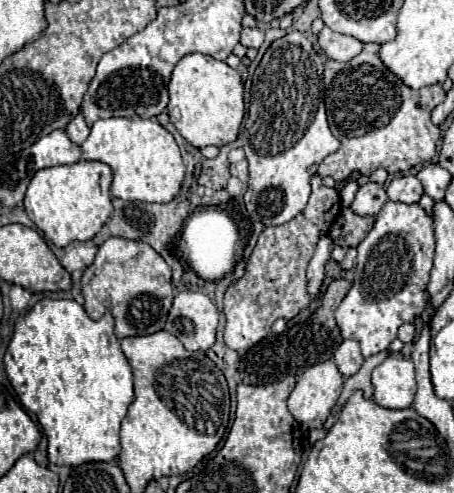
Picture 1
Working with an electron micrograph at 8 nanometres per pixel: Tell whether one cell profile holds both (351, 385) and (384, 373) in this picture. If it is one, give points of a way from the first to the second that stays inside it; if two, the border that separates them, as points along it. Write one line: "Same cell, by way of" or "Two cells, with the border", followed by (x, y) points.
Two cells, with the border (373, 399), (373, 370), (375, 370), (375, 368), (377, 368), (379, 364), (382, 364), (391, 354)

